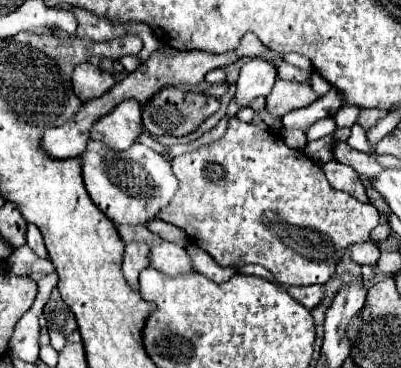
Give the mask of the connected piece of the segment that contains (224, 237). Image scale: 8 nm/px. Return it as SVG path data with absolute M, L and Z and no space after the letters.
M237 117L229 119L221 139L175 157L171 167L179 179L179 191L157 217L183 229L219 265L257 263L269 269L283 287L327 283L335 275L345 249L353 243L365 243L381 219L371 203L359 203L349 193L333 189L321 165L311 161L303 151L287 147L273 131L243 123Z

